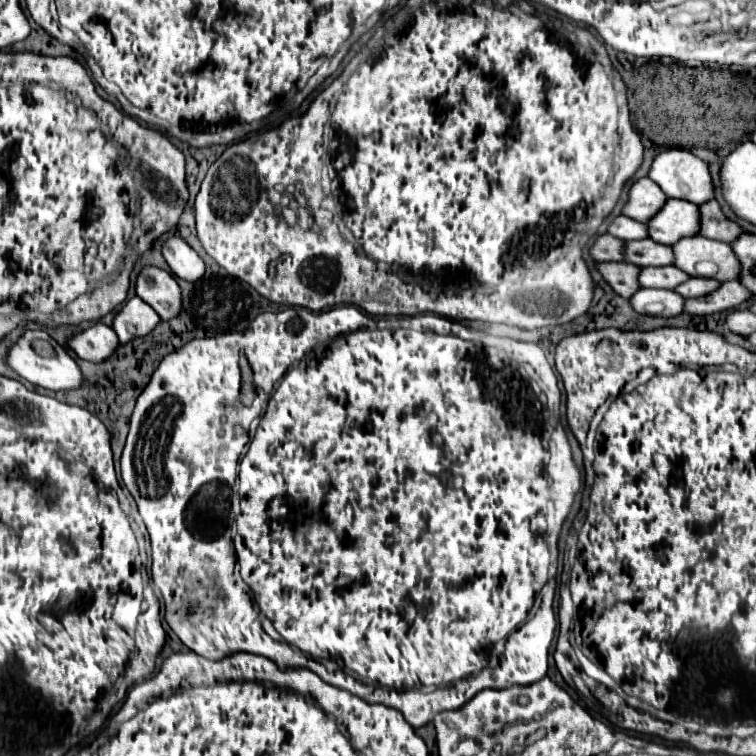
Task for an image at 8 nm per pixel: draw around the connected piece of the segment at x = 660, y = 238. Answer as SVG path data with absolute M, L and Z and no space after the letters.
M668 199L664 209L648 223L650 237L656 243L674 245L684 237L694 237L700 231L700 207L684 199Z

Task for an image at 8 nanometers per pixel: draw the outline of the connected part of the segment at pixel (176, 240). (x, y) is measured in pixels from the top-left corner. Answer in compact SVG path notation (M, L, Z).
M170 237L162 247L164 259L172 273L184 281L198 281L206 273L206 265L200 255L180 237Z

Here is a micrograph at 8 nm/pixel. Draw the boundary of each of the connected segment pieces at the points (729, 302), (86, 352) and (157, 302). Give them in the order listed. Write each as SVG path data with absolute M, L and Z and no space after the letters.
M726 281L720 285L718 291L698 297L698 299L686 299L686 313L692 315L712 315L712 313L722 313L736 309L744 301L752 299L754 293L748 293L740 281Z
M94 323L90 329L78 333L76 337L70 339L70 347L80 359L86 361L106 361L112 355L112 349L120 345L116 333L112 327L104 323Z
M146 267L138 275L136 295L142 301L146 301L160 315L162 321L168 321L180 315L180 305L182 305L180 287L176 279L164 269Z

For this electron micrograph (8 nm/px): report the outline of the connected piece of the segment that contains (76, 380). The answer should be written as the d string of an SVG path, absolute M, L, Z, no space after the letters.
M26 331L18 343L14 343L8 351L8 365L26 381L50 389L50 391L72 391L72 389L80 389L84 375L80 373L80 367L76 365L76 361L66 353L66 349L62 345L58 345L46 331Z

